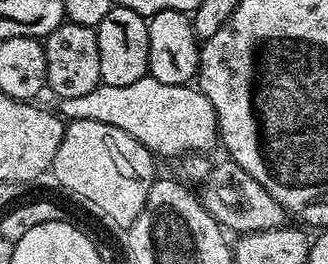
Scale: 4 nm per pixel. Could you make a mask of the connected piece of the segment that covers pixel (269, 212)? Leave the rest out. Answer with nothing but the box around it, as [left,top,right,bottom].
[198,158,286,233]

